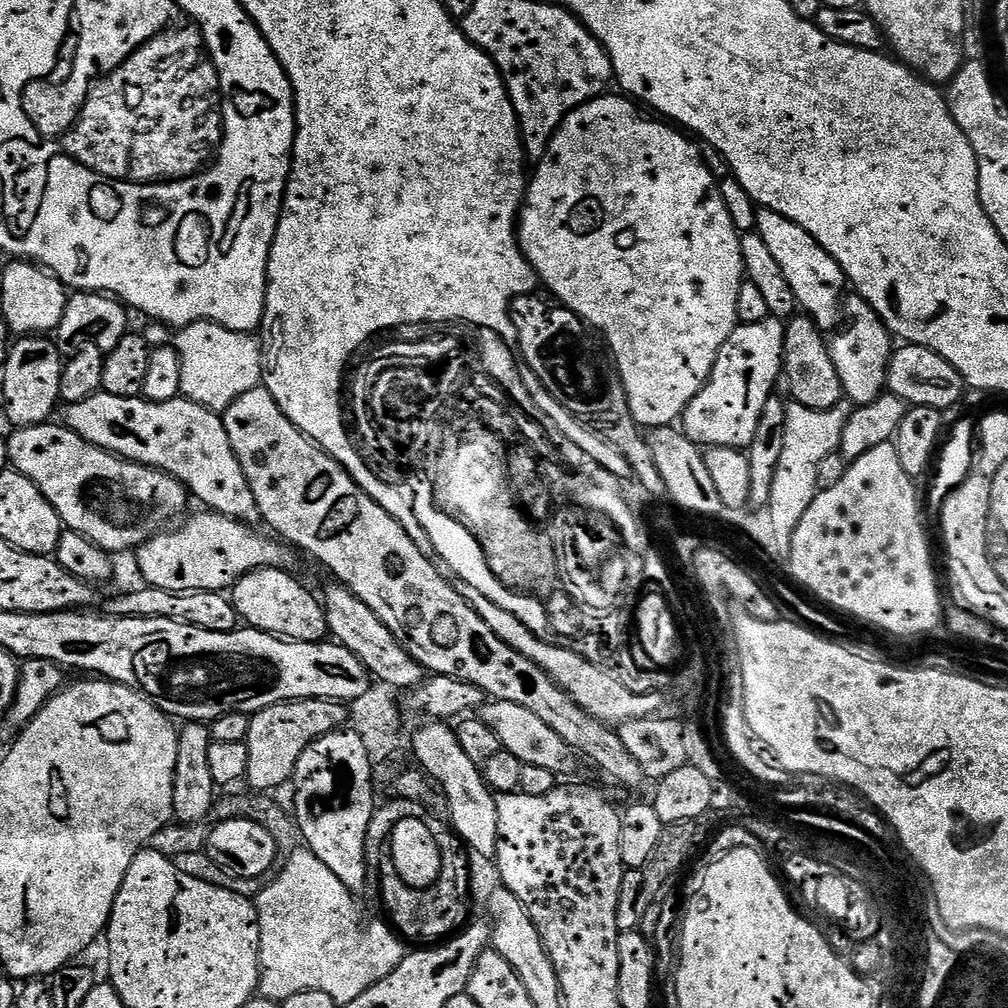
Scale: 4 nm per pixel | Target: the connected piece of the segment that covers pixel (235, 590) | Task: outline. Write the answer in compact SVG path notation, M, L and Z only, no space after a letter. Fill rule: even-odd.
M259 568L246 574L230 589L230 599L236 615L249 628L269 632L298 644L318 644L329 635L323 603L312 592L307 592L292 577L291 571L283 568Z

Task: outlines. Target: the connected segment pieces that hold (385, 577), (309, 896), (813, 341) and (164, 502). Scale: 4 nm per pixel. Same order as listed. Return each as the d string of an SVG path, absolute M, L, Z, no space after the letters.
M261 386L242 394L223 413L226 434L230 434L230 446L234 446L234 454L246 474L246 482L250 482L250 490L254 490L254 498L258 502L258 510L263 523L273 528L277 537L283 538L289 545L295 546L301 553L309 552L316 560L321 560L335 579L351 590L355 596L398 638L398 642L415 660L429 673L442 676L448 680L463 680L482 689L485 697L493 700L514 702L517 706L526 706L535 716L542 718L562 742L571 746L573 753L589 756L610 779L624 788L640 788L646 784L642 766L631 757L617 731L605 721L597 720L583 708L578 707L572 697L559 687L551 676L534 662L527 660L518 650L506 646L482 618L478 618L475 610L447 584L430 566L430 562L418 550L418 546L406 534L406 530L382 506L378 506L361 490L347 470L341 468L339 462L325 454L313 444L304 433L282 414L278 402Z
M307 850L296 852L288 860L288 865L277 871L275 875L267 881L260 889L260 895L255 897L254 903L256 913L260 919L260 986L259 995L265 1000L274 1000L283 1002L286 998L290 998L290 994L298 994L302 990L322 990L325 994L330 994L330 998L334 998L334 1002L338 1006L346 1006L350 1002L354 1002L354 998L358 998L358 994L362 994L370 986L374 986L382 978L386 978L399 966L406 955L405 945L402 943L401 937L387 923L384 924L368 924L364 928L364 924L360 921L360 908L356 905L357 897L346 886L342 886L342 882L338 882L338 877L330 870L330 866L326 866L319 860L314 853Z
M797 314L784 326L783 379L788 379L788 392L795 403L807 408L833 408L841 403L844 387L834 370L832 350L825 333L807 314Z
M60 422L15 429L8 436L8 463L15 471L30 478L34 486L38 486L38 490L48 499L50 506L54 506L54 510L60 516L61 525L67 531L82 534L109 554L128 551L131 553L147 540L159 536L169 525L179 521L189 511L187 508L190 493L174 477L167 476L165 472L156 468L136 464L133 460L121 460L114 453L86 442L86 438L74 434Z

